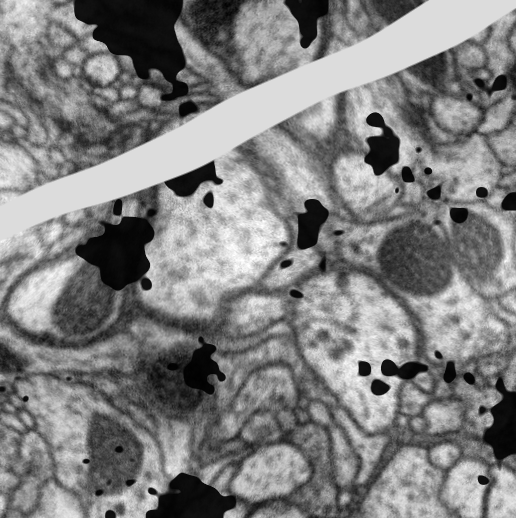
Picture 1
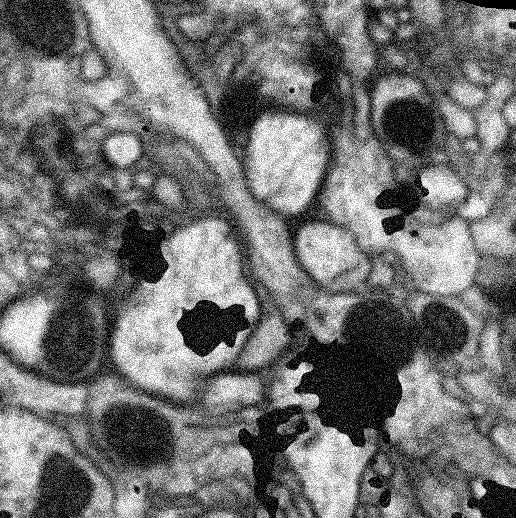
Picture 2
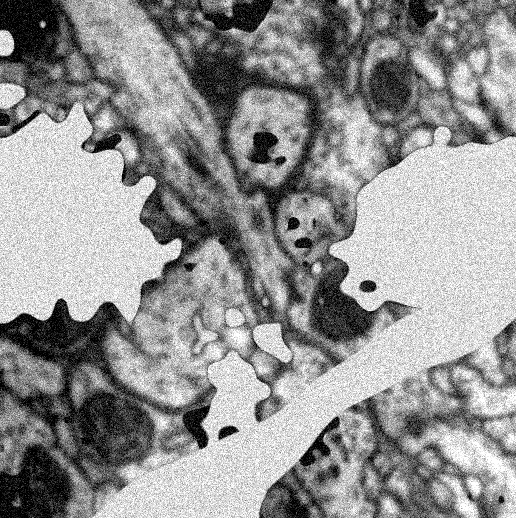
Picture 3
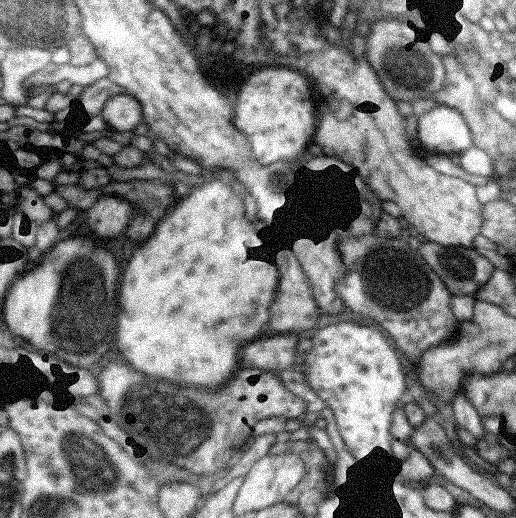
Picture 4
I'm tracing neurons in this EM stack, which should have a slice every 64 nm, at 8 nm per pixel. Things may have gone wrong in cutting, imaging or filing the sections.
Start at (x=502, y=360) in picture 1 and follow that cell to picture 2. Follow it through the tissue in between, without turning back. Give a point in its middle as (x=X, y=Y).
(x=443, y=455)

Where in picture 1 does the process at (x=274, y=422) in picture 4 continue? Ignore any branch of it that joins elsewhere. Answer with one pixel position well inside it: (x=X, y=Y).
(x=288, y=420)

